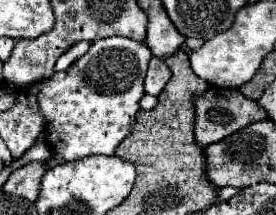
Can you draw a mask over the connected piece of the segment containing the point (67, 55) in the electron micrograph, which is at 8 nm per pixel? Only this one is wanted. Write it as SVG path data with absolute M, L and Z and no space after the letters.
M78 42L78 44L74 44L70 50L66 50L66 52L58 58L56 70L66 70L66 68L68 68L70 64L74 64L88 48L90 48L90 42Z

